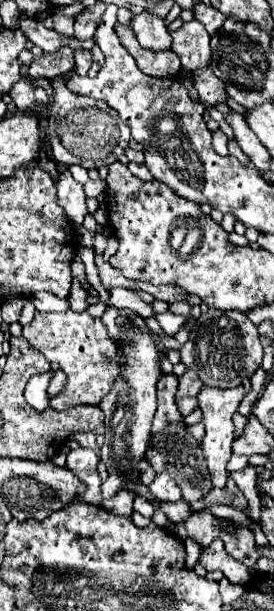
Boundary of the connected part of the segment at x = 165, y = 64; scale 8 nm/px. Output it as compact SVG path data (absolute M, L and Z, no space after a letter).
M117 24L115 32L121 40L121 44L129 50L129 54L135 58L137 66L141 72L149 74L149 76L177 76L181 70L181 62L179 56L171 50L167 52L151 52L147 48L143 48L137 40L135 40L135 32L131 26L125 24Z

